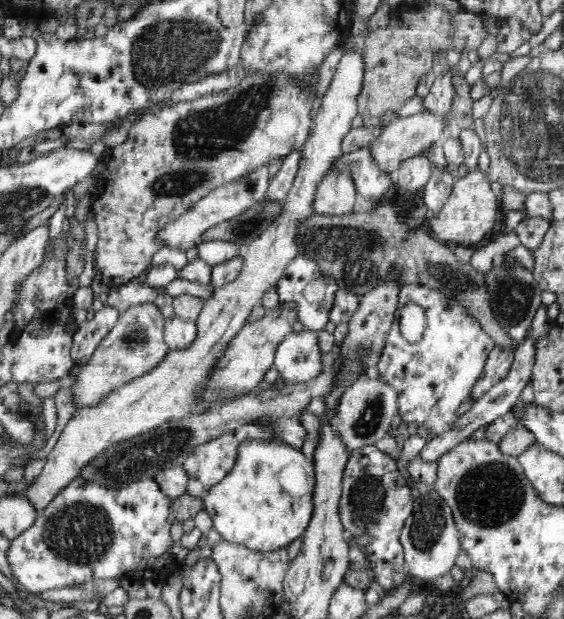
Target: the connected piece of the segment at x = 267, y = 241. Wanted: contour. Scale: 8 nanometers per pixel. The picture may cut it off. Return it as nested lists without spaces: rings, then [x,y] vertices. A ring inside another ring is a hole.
[[[348,49],[340,57],[334,77],[326,87],[322,103],[316,111],[309,138],[301,147],[296,175],[277,216],[255,237],[255,241],[245,247],[242,270],[236,280],[214,288],[211,297],[204,301],[204,308],[196,321],[198,337],[193,345],[181,351],[169,350],[161,365],[138,380],[116,389],[97,408],[74,411],[43,454],[45,462],[42,471],[25,489],[24,498],[34,511],[44,511],[58,497],[58,493],[70,485],[70,481],[80,476],[90,461],[94,461],[112,445],[157,428],[166,420],[201,414],[210,409],[203,403],[195,403],[196,395],[192,397],[192,394],[200,391],[213,363],[221,356],[225,345],[244,327],[253,307],[259,305],[262,297],[278,284],[285,268],[298,256],[298,227],[302,221],[316,214],[314,197],[318,185],[334,169],[334,163],[345,154],[342,152],[342,141],[350,133],[354,117],[359,115],[358,95],[362,93],[366,75],[366,58],[362,52]]]

